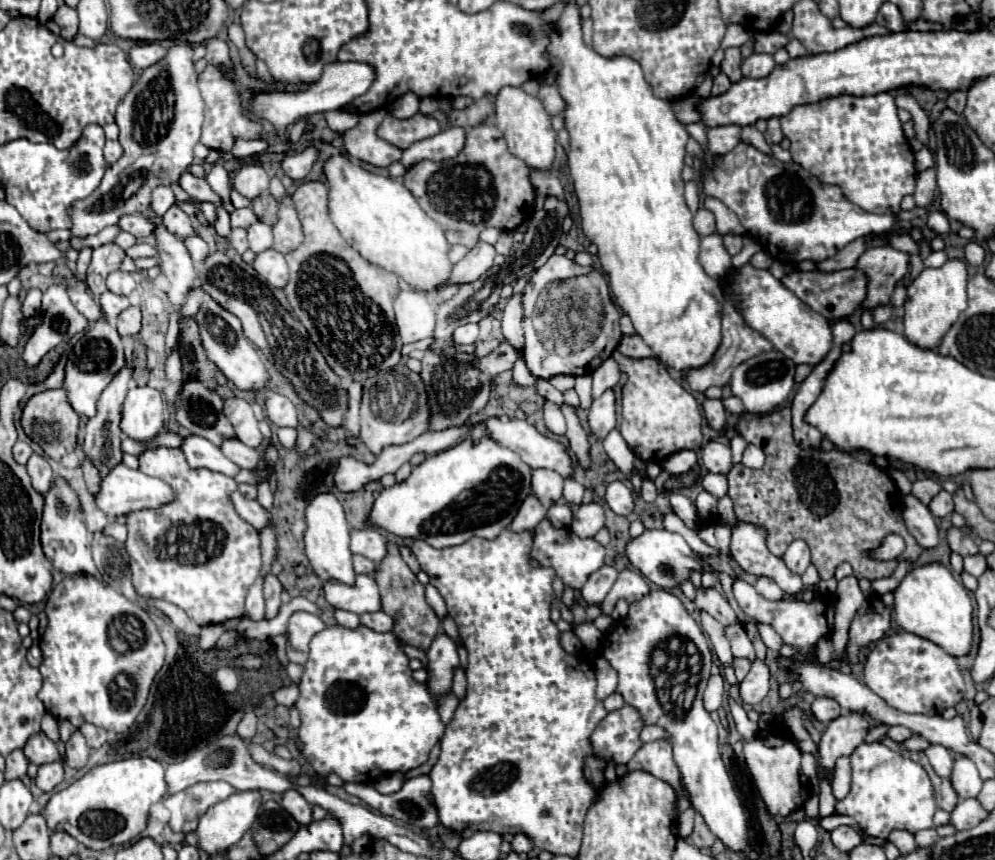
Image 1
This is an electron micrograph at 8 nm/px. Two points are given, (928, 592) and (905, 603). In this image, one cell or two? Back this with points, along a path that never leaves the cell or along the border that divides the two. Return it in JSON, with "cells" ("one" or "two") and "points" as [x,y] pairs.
{"cells":"one","points":[[919,607]]}

